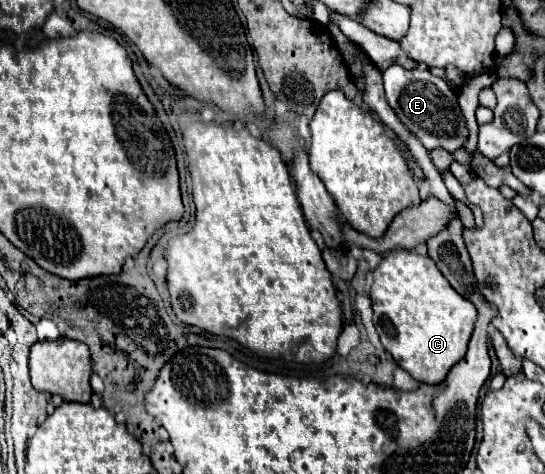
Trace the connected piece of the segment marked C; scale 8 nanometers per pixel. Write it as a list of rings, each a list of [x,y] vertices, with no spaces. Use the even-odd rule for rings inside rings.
[[[392,250],[384,254],[372,276],[370,300],[382,346],[414,380],[426,384],[442,382],[448,370],[466,354],[476,308],[444,280],[430,256]]]

